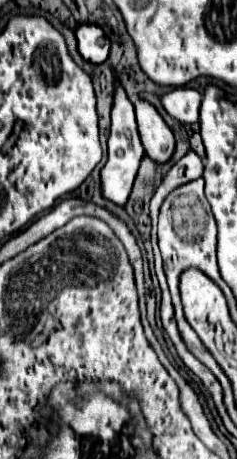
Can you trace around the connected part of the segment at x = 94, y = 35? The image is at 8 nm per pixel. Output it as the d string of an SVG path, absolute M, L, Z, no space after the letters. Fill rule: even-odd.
M82 23L76 27L76 39L78 39L78 51L80 55L90 63L104 63L110 55L110 39L102 31L100 25Z

